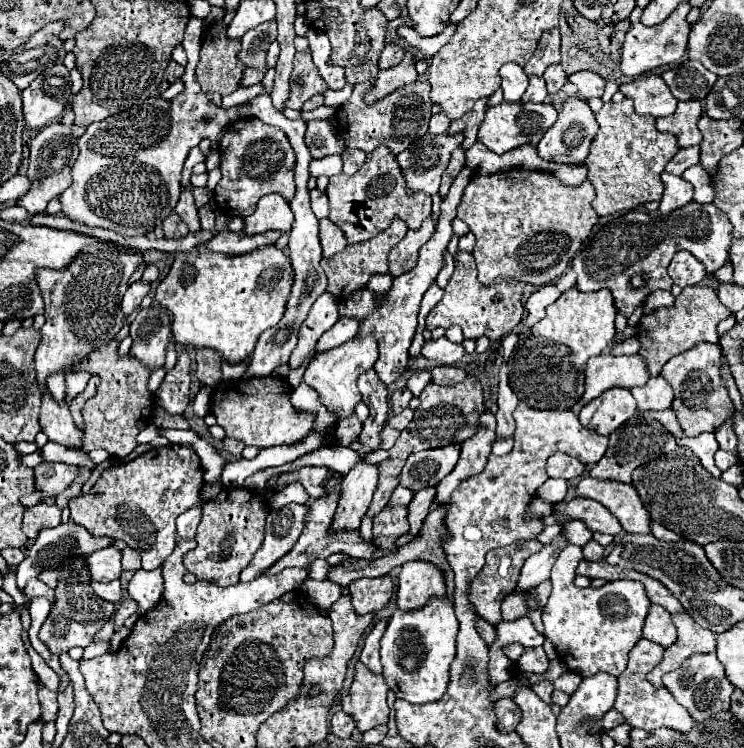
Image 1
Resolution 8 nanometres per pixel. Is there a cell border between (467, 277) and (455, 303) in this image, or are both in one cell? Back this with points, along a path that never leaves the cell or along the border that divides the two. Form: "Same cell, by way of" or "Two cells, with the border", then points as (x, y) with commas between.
Same cell, by way of (455, 289)

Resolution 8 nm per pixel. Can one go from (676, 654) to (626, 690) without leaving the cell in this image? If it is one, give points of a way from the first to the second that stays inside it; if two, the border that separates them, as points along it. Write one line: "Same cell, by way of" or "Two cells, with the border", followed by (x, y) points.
Two cells, with the border (664, 686), (662, 689), (655, 687), (647, 679), (647, 673), (650, 673), (659, 663), (661, 663), (661, 661), (663, 660), (665, 649)

